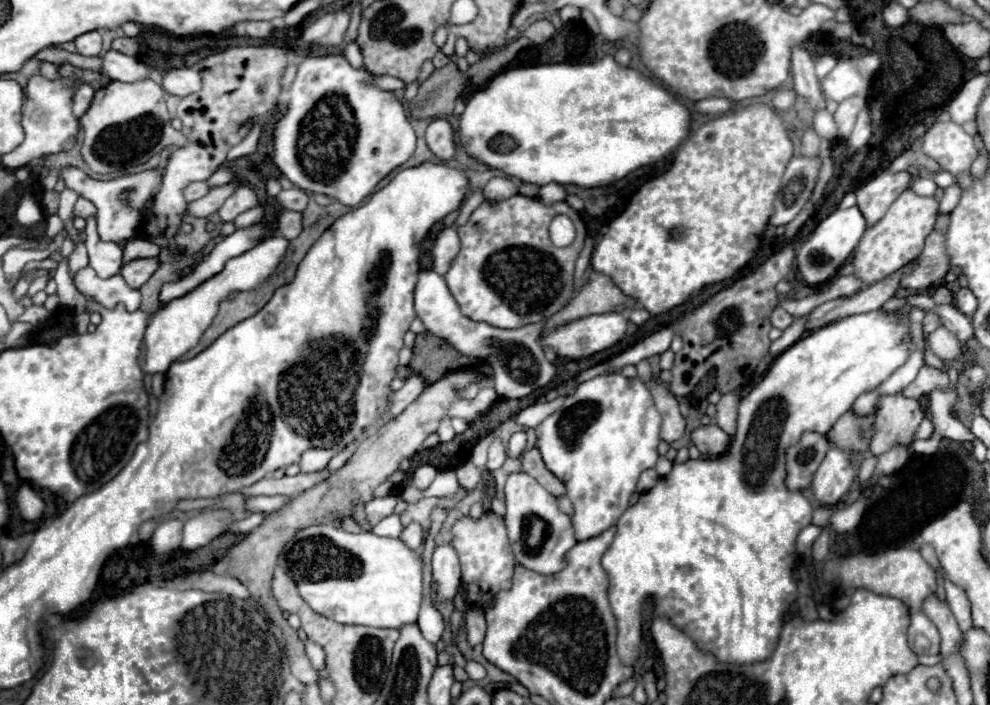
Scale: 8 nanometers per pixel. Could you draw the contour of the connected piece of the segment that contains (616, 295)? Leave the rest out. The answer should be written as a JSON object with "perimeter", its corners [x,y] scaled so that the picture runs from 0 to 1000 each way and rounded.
{"perimeter":[[[597,386],[593,403],[585,411],[585,417],[559,451],[555,451],[553,462],[548,465],[555,468],[559,462],[573,460],[581,451],[589,451],[595,445],[607,445],[607,443],[625,443],[631,437],[641,437],[643,426],[637,420],[631,420],[615,391],[607,386]]]}

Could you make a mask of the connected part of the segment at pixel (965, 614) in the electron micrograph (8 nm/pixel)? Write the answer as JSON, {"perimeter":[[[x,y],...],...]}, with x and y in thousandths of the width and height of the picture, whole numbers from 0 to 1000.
{"perimeter":[[[955,823],[955,843],[957,843],[957,857],[959,857],[963,874],[967,877],[969,891],[973,896],[979,894],[983,888],[983,882],[981,882],[981,857],[977,851],[975,837],[969,834],[969,831],[965,831],[963,826]]]}

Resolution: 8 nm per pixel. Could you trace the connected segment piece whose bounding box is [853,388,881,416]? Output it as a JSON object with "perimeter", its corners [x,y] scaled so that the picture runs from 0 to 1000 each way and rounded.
{"perimeter":[[[886,550],[874,556],[874,562],[868,562],[868,565],[864,567],[864,573],[862,573],[862,584],[868,587],[868,590],[878,587],[878,584],[884,579],[884,573],[886,573],[888,565],[890,565],[890,559],[886,556]]]}

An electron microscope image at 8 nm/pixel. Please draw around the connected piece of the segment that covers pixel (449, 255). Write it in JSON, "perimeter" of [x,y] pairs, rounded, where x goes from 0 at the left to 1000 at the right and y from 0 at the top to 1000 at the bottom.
{"perimeter":[[[460,321],[456,323],[447,323],[435,352],[435,363],[437,363],[437,383],[441,389],[449,389],[456,377],[456,369],[462,363],[464,357],[464,335],[460,329]]]}

